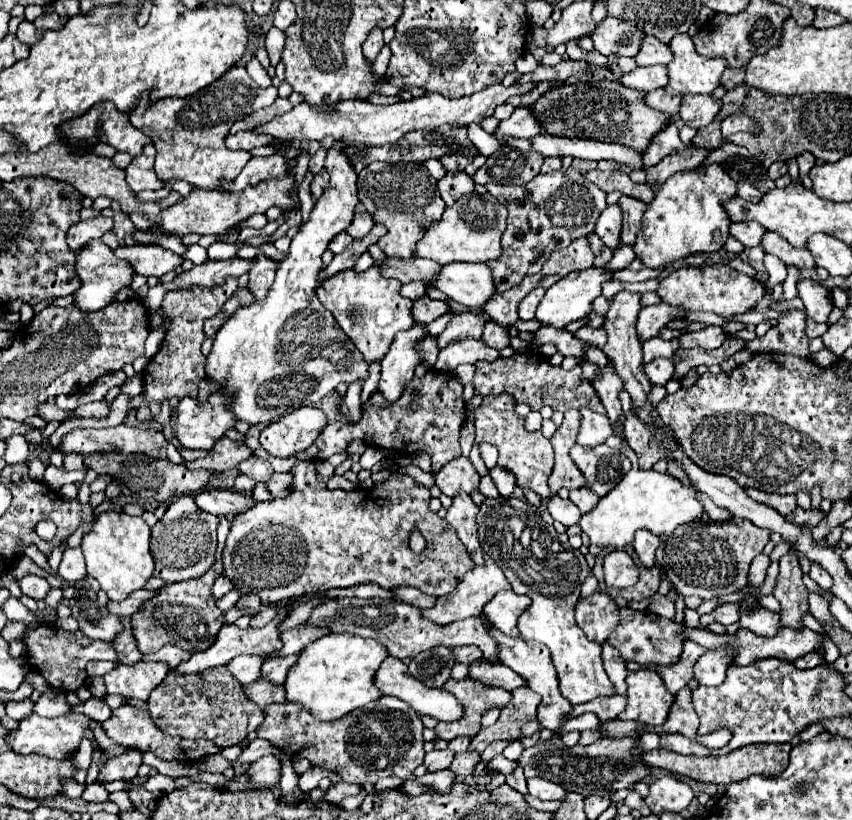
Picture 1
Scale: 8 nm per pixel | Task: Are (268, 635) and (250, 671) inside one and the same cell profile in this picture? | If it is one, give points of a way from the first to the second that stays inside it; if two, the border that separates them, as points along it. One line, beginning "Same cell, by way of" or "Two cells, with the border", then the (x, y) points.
Two cells, with the border (226, 666), (230, 661), (232, 661), (232, 659), (235, 659), (240, 655), (250, 654), (262, 656), (263, 658), (265, 658)

